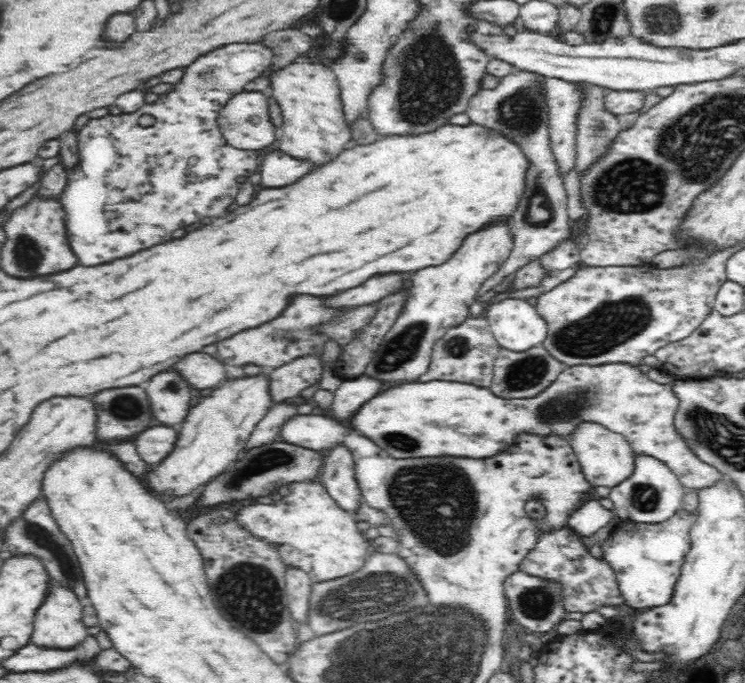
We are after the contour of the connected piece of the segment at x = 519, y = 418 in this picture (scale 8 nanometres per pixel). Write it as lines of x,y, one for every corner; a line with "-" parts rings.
604,362
602,364
580,364
576,366
567,366
558,374
558,378
554,379
554,382
550,382
550,386
546,386
542,392
530,396
530,398
514,398
514,400
504,400
504,398
498,398
494,396
488,388
478,388
478,386
470,386
470,384
462,384
462,382
444,382
444,380
438,380
438,382
414,382
414,384
402,384
402,386
394,386
394,388
388,388
384,392
380,392
378,396
374,396
372,400
368,400
358,412
356,416
352,418
351,426
354,426
356,431
359,431
362,436
374,440
374,444
383,448
392,458
424,458
424,456
458,456
458,458
492,458
500,452
506,452
514,442
516,442
516,436
518,434
560,434
560,436
570,436
577,428
585,422
596,423
610,432
622,435
635,455
646,455
652,458
658,459
658,461
664,463
666,467
670,468
670,471
678,477
678,481
682,483
683,487
693,488
698,490
700,488
706,488
706,486
712,486
718,478
723,478
724,475
717,469
706,462
702,462
698,458
697,454
689,447
689,442
676,430
675,415
678,410
679,398
673,391
672,383
658,384
654,380
650,379
647,374
644,374
642,370
638,369
638,366
634,366
629,362

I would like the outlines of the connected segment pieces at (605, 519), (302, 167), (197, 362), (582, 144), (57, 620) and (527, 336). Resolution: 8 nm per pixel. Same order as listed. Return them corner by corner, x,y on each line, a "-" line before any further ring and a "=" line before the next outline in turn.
590,500
584,506
580,506
574,514
570,514
568,526
572,526
582,536
592,536
602,526
606,526
612,516
614,516
612,510
602,508
596,500
=
279,151
266,154
260,164
260,176
262,176
262,184
266,188
288,186
288,184
300,180
310,170
312,170
310,162
298,162
296,158
290,158
=
204,352
188,354
180,362
176,362
176,370
180,376
184,376
184,380
192,388
198,388
198,390
218,386
226,378
224,364
=
574,82
573,84
578,85
578,89
580,89
580,110
576,116
575,148
577,156
575,165
582,178
586,171
589,171
592,166
596,166
596,162
600,162
610,152
610,146
622,132
622,126
618,122
618,115
605,109
605,96
609,92
608,89
589,82
=
51,583
48,596
38,608
37,614
33,619
33,634
31,644
39,648
54,650
72,650
80,647
82,642
89,636
87,627
82,623
83,604
76,600
74,593
66,585
=
505,298
490,305
485,317
496,342
514,352
541,346
547,335
547,322
524,299

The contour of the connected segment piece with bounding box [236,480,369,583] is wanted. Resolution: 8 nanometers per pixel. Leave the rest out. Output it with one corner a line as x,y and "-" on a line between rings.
288,482
286,489
290,489
290,494
274,504
246,504
238,508
238,525
250,536
272,545
286,568
304,571
313,583
358,570
368,557
369,540
358,531
352,513
342,510
321,482

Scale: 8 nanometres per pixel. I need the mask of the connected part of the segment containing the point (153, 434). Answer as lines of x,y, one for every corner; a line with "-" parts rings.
150,426
142,434
135,435
132,440
136,440
134,443
138,454
153,467
174,450
178,435
177,427

